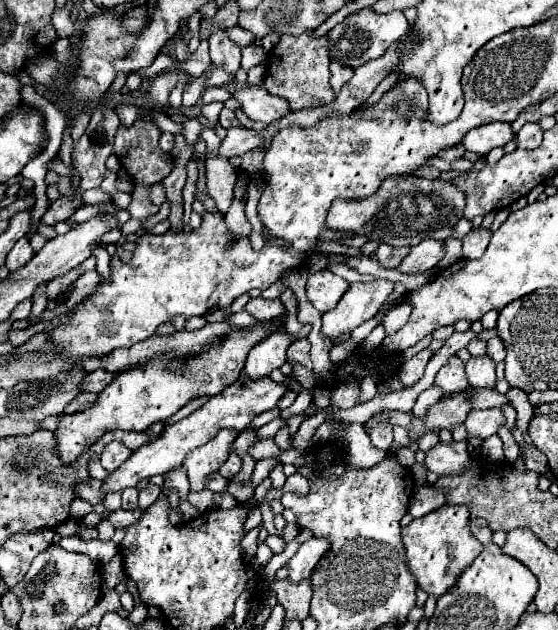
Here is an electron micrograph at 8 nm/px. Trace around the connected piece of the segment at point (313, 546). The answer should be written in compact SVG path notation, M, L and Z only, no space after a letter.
M311 537L309 541L305 541L299 547L299 551L287 563L289 581L291 583L301 583L303 579L307 579L311 575L311 571L315 569L315 565L319 563L319 559L327 553L327 549L329 549L327 539Z

